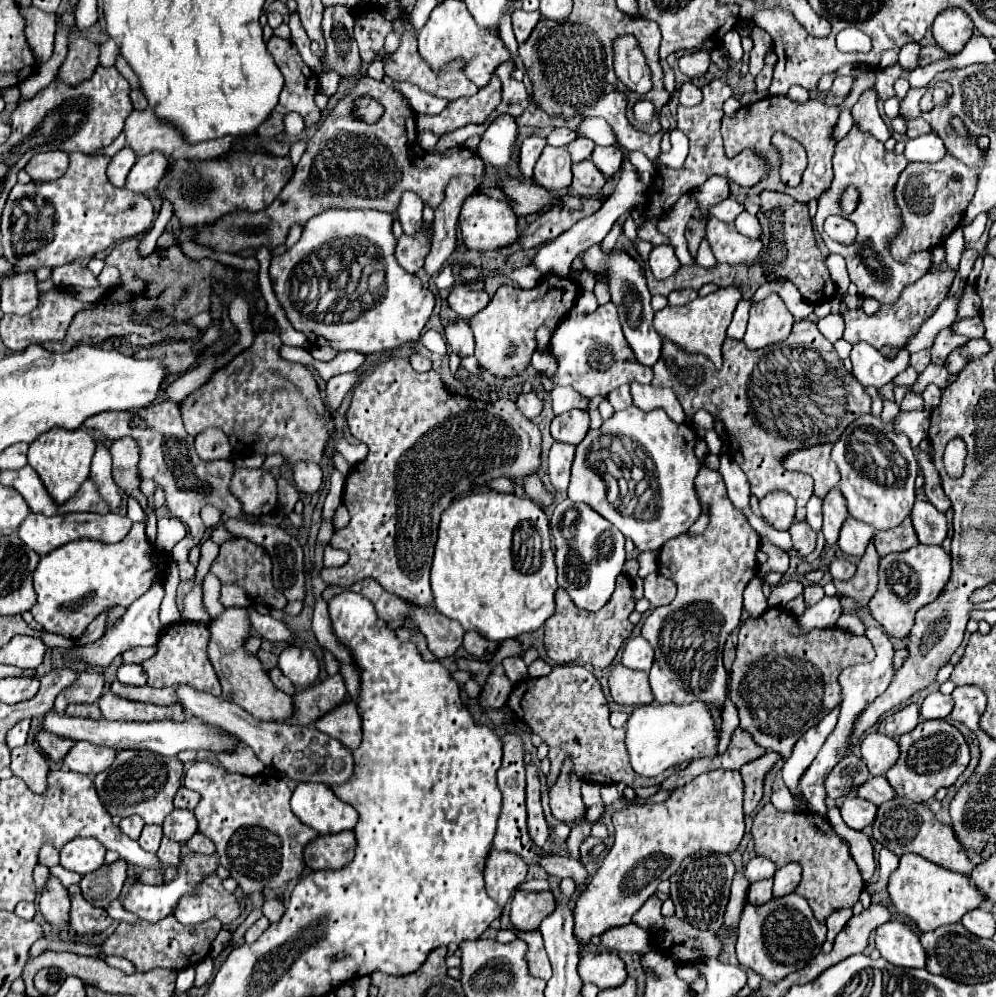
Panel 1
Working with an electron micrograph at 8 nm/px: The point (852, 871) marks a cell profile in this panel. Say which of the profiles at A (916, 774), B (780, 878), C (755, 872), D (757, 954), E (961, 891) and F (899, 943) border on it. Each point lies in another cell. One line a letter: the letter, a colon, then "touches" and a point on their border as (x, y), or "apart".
A: apart
B: touches (801, 871)
C: touches (769, 859)
D: touches (809, 907)
E: apart
F: apart

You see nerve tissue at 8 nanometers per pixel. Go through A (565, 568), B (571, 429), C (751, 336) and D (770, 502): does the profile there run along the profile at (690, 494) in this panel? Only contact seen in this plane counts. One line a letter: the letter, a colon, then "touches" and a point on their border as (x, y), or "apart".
A: touches (596, 512)
B: touches (584, 437)
C: apart
D: apart

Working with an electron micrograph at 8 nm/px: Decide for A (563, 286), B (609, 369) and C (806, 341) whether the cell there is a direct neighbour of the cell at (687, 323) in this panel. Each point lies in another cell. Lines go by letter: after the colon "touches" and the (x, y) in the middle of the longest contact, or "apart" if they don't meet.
A: apart
B: apart
C: touches (702, 355)

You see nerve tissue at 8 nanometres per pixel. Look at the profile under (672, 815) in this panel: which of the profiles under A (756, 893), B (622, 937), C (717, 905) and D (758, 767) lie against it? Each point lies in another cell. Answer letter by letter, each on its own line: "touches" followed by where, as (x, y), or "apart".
A: apart
B: touches (615, 926)
C: touches (697, 852)
D: touches (744, 790)

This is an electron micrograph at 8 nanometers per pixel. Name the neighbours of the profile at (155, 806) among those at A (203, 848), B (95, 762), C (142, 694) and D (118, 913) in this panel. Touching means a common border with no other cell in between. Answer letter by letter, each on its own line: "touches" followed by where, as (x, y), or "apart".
A: apart
B: touches (108, 766)
C: apart
D: apart

